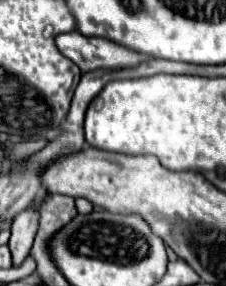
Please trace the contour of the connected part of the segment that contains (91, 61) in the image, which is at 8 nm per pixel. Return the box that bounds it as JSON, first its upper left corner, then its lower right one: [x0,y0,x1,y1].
[55,30,149,72]

